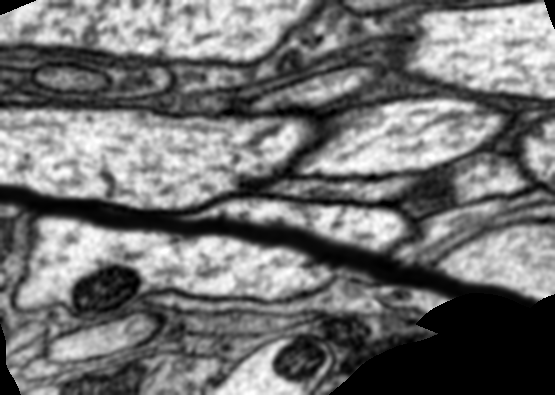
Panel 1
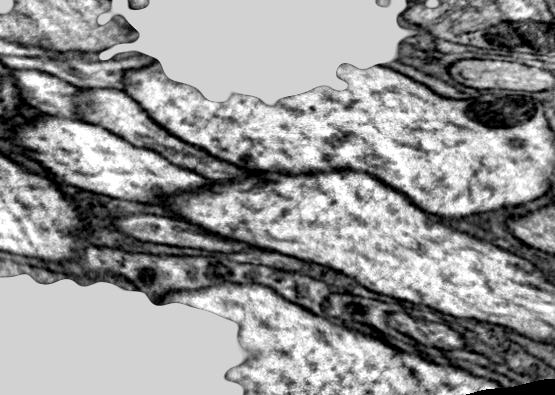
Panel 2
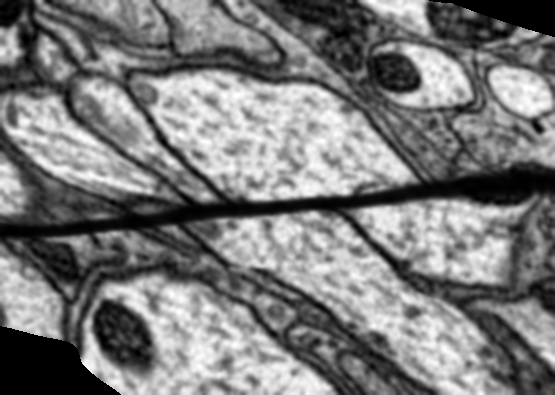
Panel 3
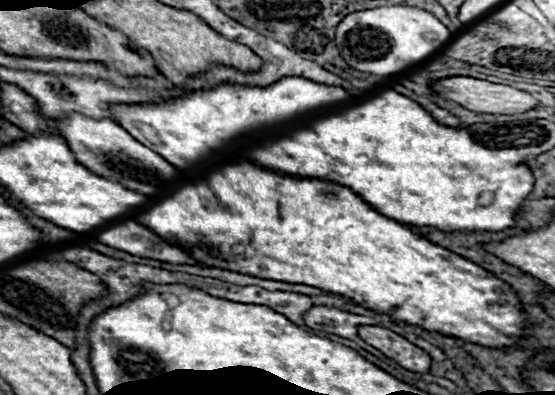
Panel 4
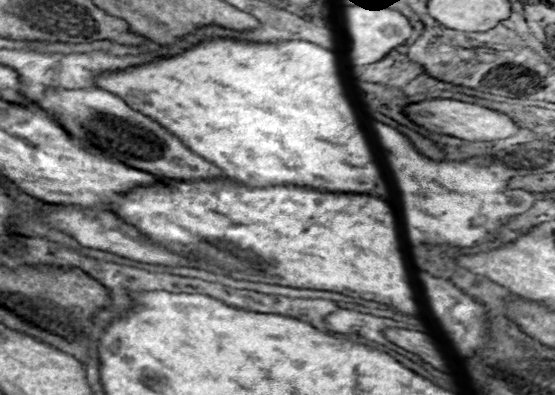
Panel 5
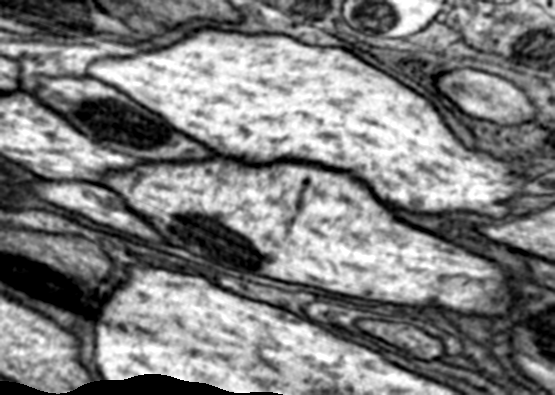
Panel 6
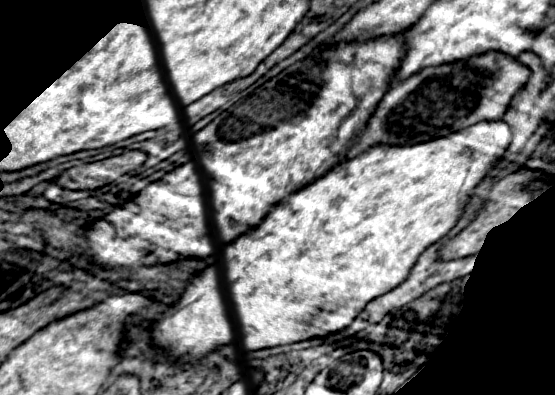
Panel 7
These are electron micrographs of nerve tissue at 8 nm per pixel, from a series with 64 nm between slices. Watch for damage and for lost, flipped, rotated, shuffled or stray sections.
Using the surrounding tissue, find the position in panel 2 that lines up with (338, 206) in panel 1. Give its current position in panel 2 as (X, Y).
(195, 141)

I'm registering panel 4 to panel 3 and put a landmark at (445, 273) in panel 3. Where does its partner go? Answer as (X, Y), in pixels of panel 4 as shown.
(470, 228)

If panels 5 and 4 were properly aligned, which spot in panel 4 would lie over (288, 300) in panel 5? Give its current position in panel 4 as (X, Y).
(265, 292)

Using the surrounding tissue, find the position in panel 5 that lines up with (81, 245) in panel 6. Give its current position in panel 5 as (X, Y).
(63, 269)

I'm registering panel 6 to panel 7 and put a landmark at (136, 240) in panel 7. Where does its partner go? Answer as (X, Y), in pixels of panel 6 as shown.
(427, 267)

